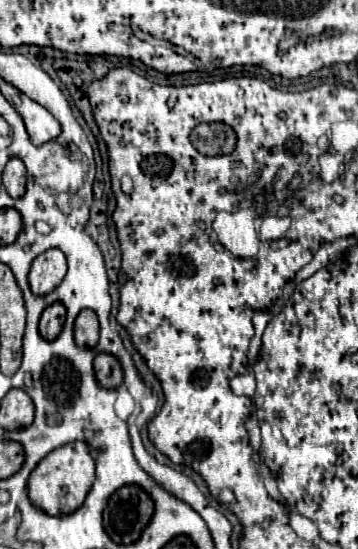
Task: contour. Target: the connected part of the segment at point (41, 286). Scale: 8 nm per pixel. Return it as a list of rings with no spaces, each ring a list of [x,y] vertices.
[[[48,249],[32,261],[30,289],[34,295],[50,293],[66,275],[66,257],[60,249]]]

